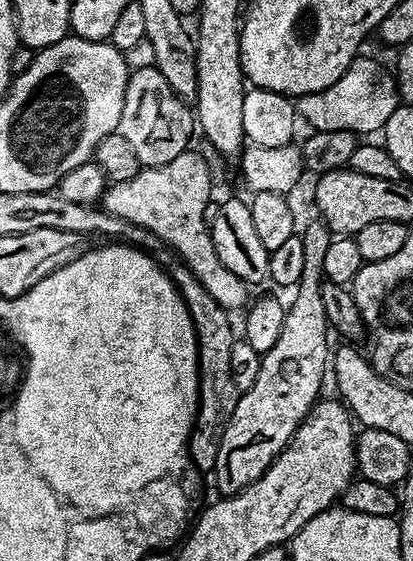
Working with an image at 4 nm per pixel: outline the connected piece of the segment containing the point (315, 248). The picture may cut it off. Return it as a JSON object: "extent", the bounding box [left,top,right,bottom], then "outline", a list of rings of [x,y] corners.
{"extent":[212,218,335,497],"outline":[[[314,218],[306,226],[305,232],[303,228],[300,237],[303,242],[303,278],[296,284],[292,293],[293,305],[291,303],[288,305],[283,330],[279,333],[275,346],[271,346],[271,350],[262,355],[259,374],[255,374],[252,386],[242,391],[235,406],[235,414],[231,414],[223,430],[223,438],[219,442],[219,458],[215,462],[212,475],[217,476],[217,488],[221,491],[218,493],[222,497],[234,496],[247,486],[251,486],[273,465],[277,455],[289,445],[297,428],[305,421],[305,415],[311,411],[322,395],[321,383],[324,382],[325,376],[327,380],[327,365],[331,360],[331,347],[329,348],[331,325],[325,318],[321,286],[325,277],[323,258],[327,254],[327,246],[331,246],[335,236],[324,220]]]}

